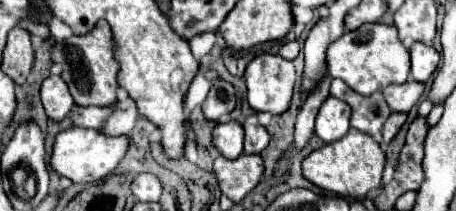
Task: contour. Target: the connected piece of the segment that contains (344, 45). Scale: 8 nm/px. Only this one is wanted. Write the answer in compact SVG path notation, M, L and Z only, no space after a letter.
M367 24L357 30L345 32L327 48L327 66L333 78L343 80L351 90L371 96L389 84L403 84L409 80L409 50L397 38L395 26Z

